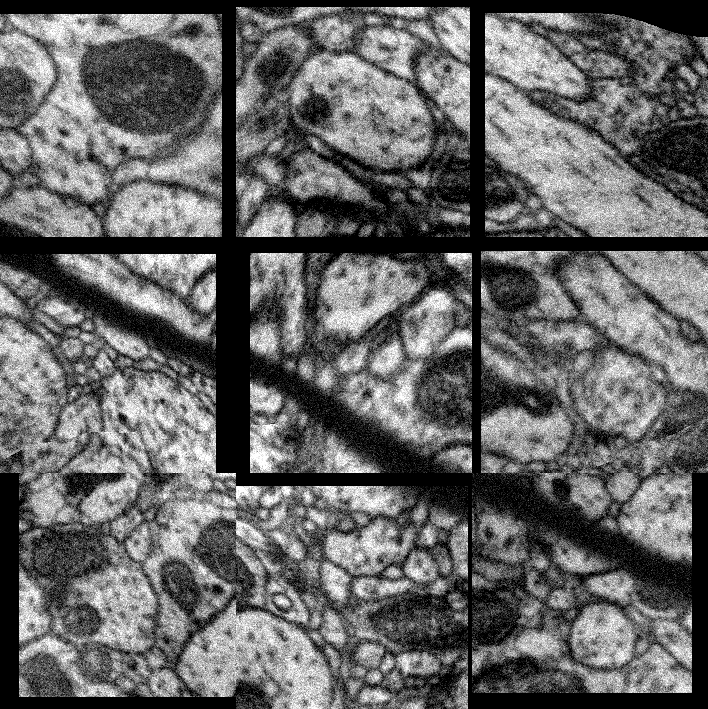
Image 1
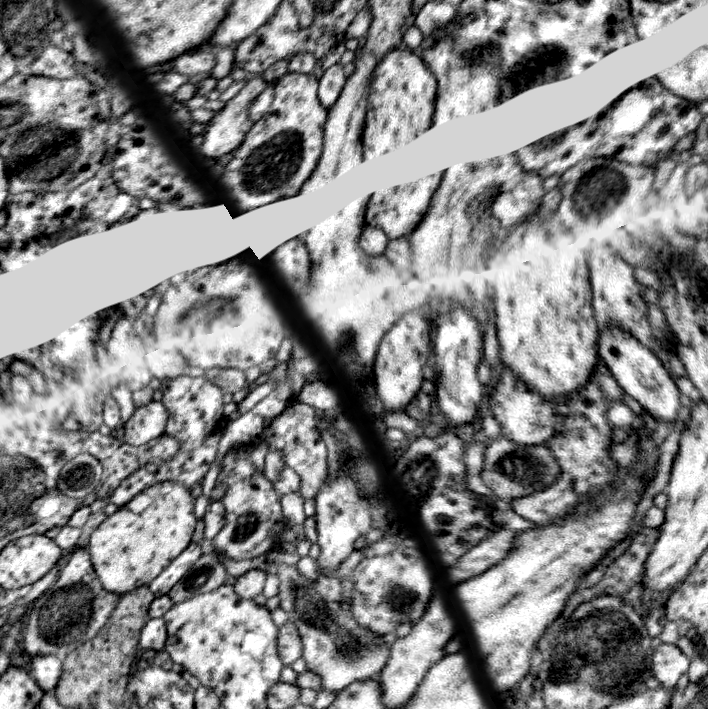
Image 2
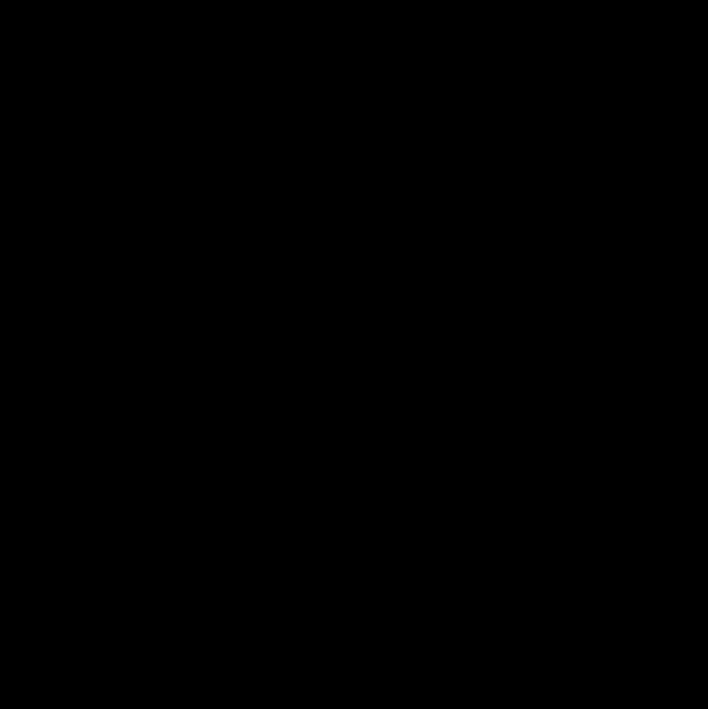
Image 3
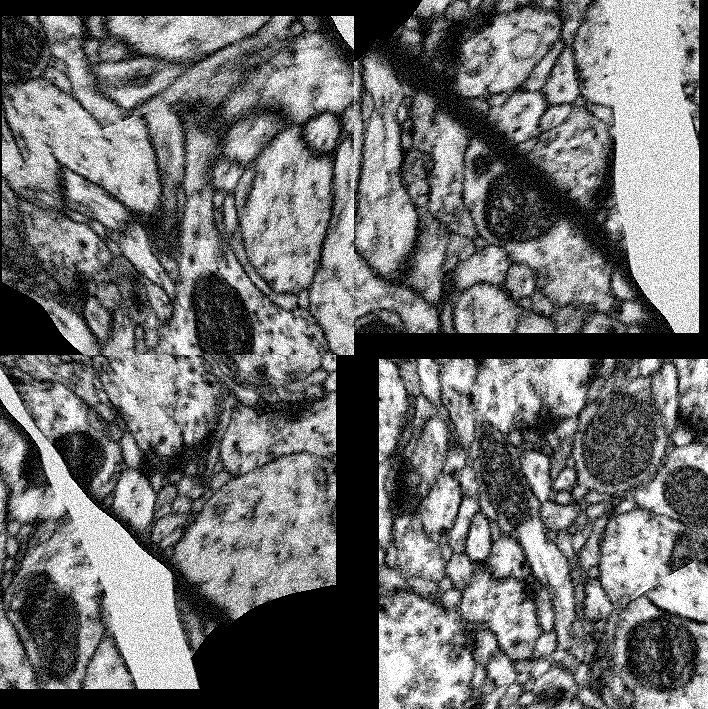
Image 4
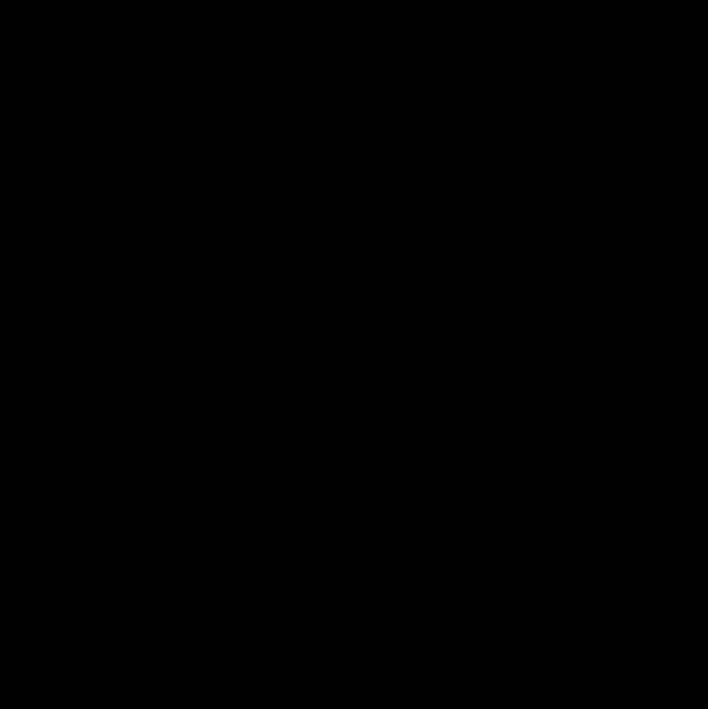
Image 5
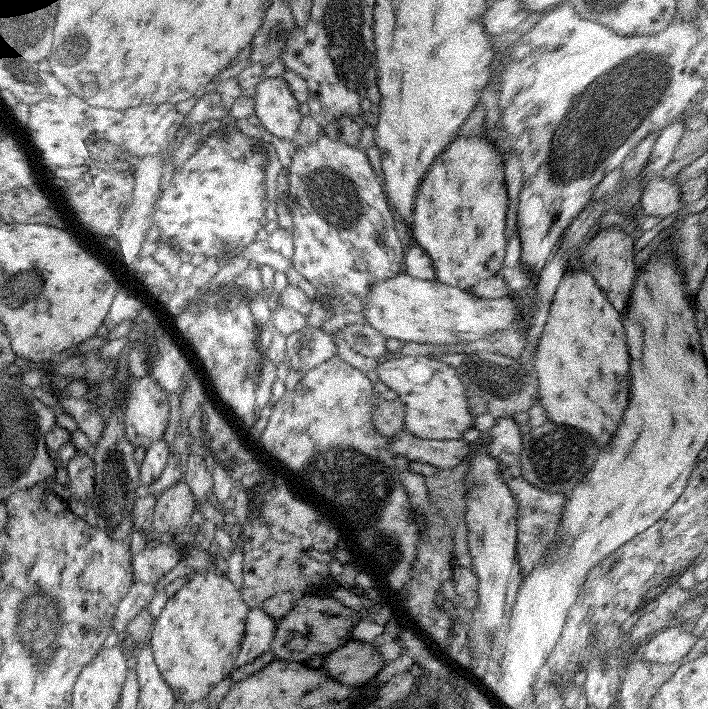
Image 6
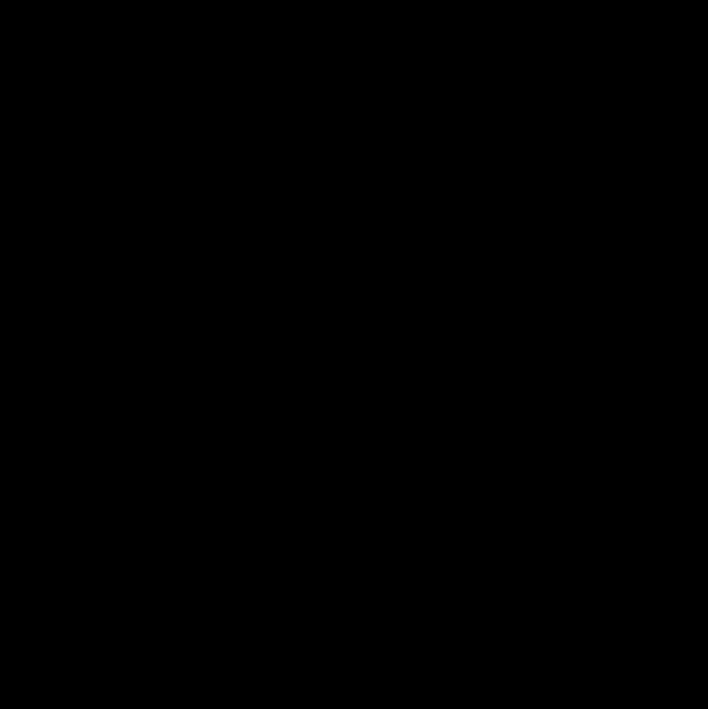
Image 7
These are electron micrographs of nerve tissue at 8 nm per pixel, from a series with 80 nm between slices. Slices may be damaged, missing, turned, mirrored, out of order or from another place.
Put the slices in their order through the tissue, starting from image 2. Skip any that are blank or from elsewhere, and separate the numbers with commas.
2, 1, 4, 6

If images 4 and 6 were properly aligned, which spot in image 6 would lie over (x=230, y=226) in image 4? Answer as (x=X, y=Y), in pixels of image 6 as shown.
(x=509, y=236)

